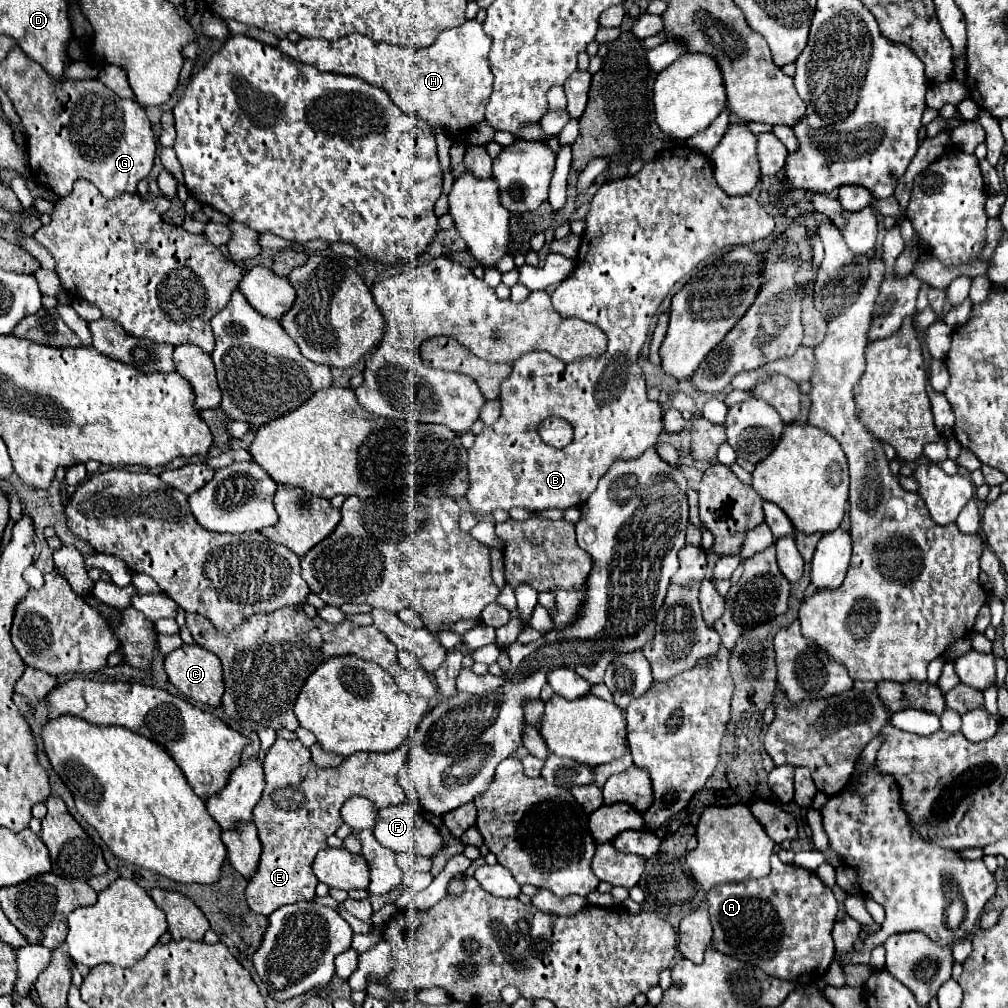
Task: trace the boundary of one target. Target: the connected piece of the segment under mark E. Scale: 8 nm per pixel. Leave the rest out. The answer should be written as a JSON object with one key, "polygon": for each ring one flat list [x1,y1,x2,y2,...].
{"polygon":[[278,738,268,748,268,752,264,756,266,788,262,792,260,802,252,810,252,818,254,818,254,824,258,828,258,838,260,838,260,844,262,844,262,854,260,854,258,868,248,878,248,886,246,886,246,902,256,914,270,916,280,906,314,898,314,888,316,888,318,880,312,872,312,862,314,862,316,854,326,848,326,838,332,836,342,826,340,808,348,798,352,798,352,796,368,798,376,804,376,808,402,804,404,790,398,786,396,774,398,774,400,766,406,764,408,750,410,750,410,740,406,740,392,754,360,752,360,754,352,754,352,756,344,758,344,762,336,768,318,768,310,758,310,750,304,748,298,740,288,742,288,740]]}

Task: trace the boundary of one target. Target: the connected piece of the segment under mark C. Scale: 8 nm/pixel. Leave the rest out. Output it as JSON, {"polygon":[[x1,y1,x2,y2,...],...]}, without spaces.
{"polygon":[[182,644,178,650,170,652,164,662,168,680,188,698,194,698,208,706,220,706,222,694,224,694,224,682,222,682,222,664,220,658,206,648,198,644]]}

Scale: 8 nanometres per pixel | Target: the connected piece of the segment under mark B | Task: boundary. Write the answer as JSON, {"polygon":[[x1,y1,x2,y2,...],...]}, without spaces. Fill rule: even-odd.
{"polygon":[[688,146,664,150,654,160,646,162,634,176,610,180,598,188,592,198,586,218,580,252,574,272,556,288,552,304,560,316,582,318,596,324,608,338,608,348,600,358,586,356,564,364,548,352,524,354,512,362,512,374,500,386,500,418,484,426,468,450,470,488,466,500,476,516,488,516,496,508,510,510,512,506,532,512,548,508,582,506,596,490,598,480,616,460,632,460,652,448,662,432,662,410,658,402,650,402,646,394,644,374,638,356,648,336,648,326,666,294,704,258,726,248,754,244,774,232,774,218,750,194,730,196,714,178,712,162,706,154],[544,418,564,418,574,428,572,442,558,450,542,442,538,426]]}

